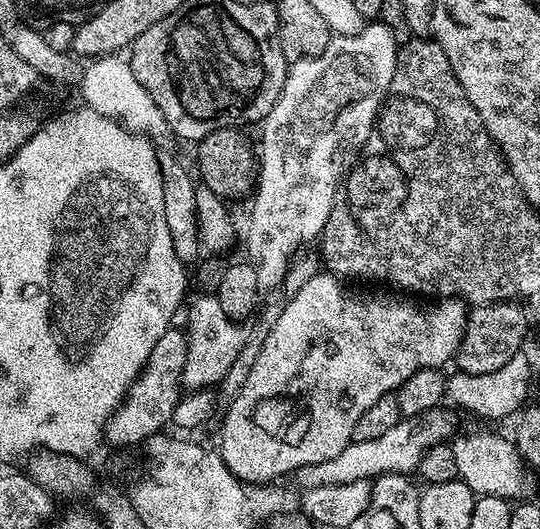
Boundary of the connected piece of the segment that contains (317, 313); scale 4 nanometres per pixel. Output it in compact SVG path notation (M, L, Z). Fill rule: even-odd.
M320 273L309 277L309 281L305 281L305 285L301 285L301 289L290 292L288 299L291 300L278 310L279 317L273 325L273 329L269 331L269 337L263 342L261 353L257 353L257 361L253 361L253 369L249 369L249 377L245 381L241 393L235 399L230 400L229 406L226 408L231 415L263 415L263 411L267 411L267 415L271 415L271 411L275 411L275 415L291 415L291 423L295 423L295 415L299 415L299 419L303 419L303 415L315 415L315 419L323 419L323 423L327 423L327 419L347 419L347 423L357 424L361 415L371 405L376 405L377 401L380 401L381 397L386 394L398 391L402 383L409 381L409 377L413 377L413 373L434 367L443 369L446 368L446 363L450 364L454 360L467 324L469 307L463 300L443 297L438 301L420 301L418 298L408 297L403 293L370 295L367 291L350 291L346 285L348 284L338 275Z

